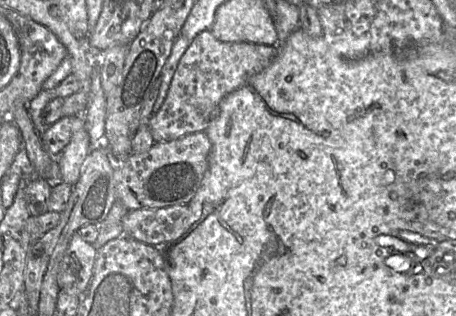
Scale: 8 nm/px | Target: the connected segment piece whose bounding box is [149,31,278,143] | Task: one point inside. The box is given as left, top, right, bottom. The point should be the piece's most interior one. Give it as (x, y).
(209, 70)

